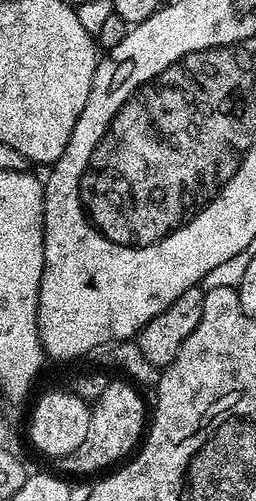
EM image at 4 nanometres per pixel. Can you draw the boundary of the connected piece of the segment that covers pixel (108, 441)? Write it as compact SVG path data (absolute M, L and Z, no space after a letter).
M108 380L105 392L91 405L89 432L85 435L85 443L81 443L77 451L58 458L60 474L95 473L94 475L99 475L118 466L120 462L130 458L136 452L145 433L149 409L148 406L147 409L143 406L143 397L138 393L140 390L134 384L123 381Z

